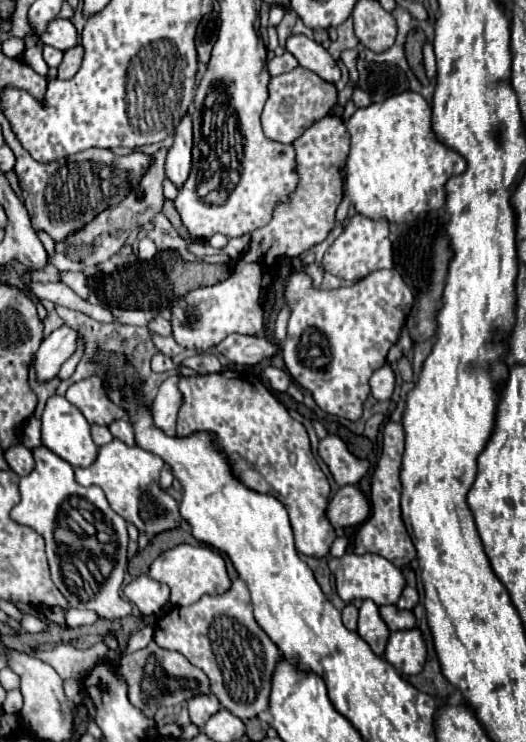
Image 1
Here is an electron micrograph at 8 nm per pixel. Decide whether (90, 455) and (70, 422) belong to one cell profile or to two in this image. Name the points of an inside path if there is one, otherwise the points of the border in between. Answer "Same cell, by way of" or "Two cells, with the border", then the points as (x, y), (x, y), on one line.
Same cell, by way of (84, 452)

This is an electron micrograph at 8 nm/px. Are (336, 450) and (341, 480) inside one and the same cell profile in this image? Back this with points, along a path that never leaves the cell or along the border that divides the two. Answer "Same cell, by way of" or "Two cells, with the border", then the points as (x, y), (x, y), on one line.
Same cell, by way of (337, 472)

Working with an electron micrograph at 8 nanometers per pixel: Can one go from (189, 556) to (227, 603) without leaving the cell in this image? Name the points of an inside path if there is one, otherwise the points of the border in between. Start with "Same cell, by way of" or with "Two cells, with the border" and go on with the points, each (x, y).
Two cells, with the border (169, 607), (186, 607), (196, 603), (203, 595), (222, 595), (227, 593), (231, 589), (232, 580)

